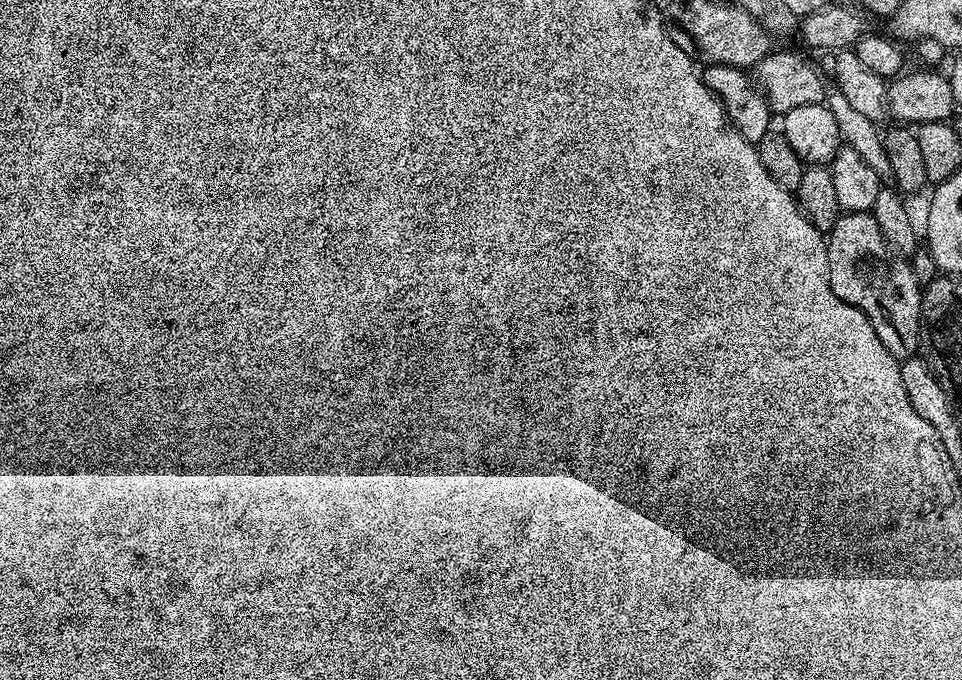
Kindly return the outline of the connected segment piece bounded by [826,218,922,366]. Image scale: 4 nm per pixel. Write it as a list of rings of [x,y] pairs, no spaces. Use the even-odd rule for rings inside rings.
[[[848,218],[837,223],[826,244],[828,250],[828,279],[834,294],[858,310],[866,310],[876,323],[886,354],[898,366],[913,359],[920,346],[921,289],[903,267],[886,254],[878,240],[876,221],[872,218]]]

